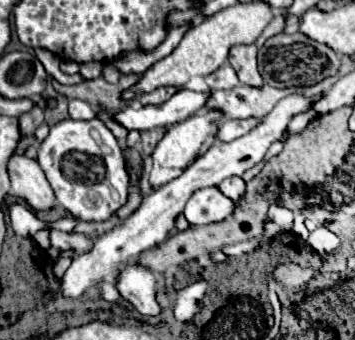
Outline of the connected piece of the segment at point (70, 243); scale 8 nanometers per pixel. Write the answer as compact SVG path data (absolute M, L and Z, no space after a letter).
M51 230L51 246L65 252L73 250L75 254L83 254L83 250L91 250L93 240L87 238L87 234L75 234L75 232L59 232Z

